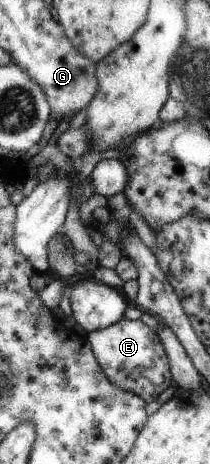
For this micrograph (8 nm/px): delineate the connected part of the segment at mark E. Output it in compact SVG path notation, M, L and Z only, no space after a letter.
M121 318L114 324L85 334L104 373L121 389L131 390L145 401L157 400L171 385L169 358L159 334L141 320Z

